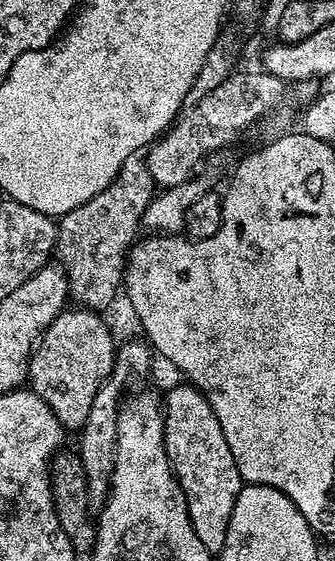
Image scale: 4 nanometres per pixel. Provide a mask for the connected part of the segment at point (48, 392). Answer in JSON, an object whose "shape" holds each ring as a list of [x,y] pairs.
{"shape":[[[85,308],[63,310],[42,333],[30,357],[29,389],[52,408],[56,420],[67,431],[81,431],[88,412],[92,412],[96,392],[100,392],[114,370],[116,341],[102,318],[105,317],[101,313]]]}

